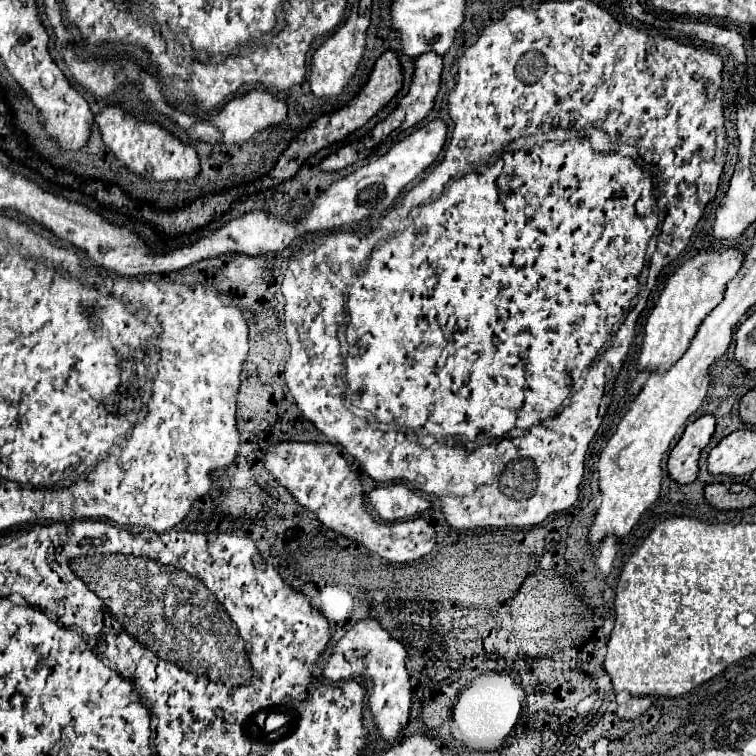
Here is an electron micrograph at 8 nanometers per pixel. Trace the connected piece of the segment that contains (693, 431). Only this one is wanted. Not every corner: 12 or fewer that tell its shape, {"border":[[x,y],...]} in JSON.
{"border":[[712,414],[686,426],[668,472],[678,484],[698,476],[698,460],[716,428]]}

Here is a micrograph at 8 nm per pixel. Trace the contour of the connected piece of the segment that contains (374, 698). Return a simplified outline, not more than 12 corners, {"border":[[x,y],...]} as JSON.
{"border":[[378,620],[336,644],[324,678],[370,676],[382,740],[408,724],[406,650]]}

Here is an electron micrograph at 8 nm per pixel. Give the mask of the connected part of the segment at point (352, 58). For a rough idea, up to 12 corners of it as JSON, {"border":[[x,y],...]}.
{"border":[[354,4],[314,50],[310,88],[336,96],[362,58],[368,18]]}

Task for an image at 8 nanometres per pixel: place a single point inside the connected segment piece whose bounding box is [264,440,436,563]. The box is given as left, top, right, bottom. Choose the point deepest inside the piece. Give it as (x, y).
(315, 473)

